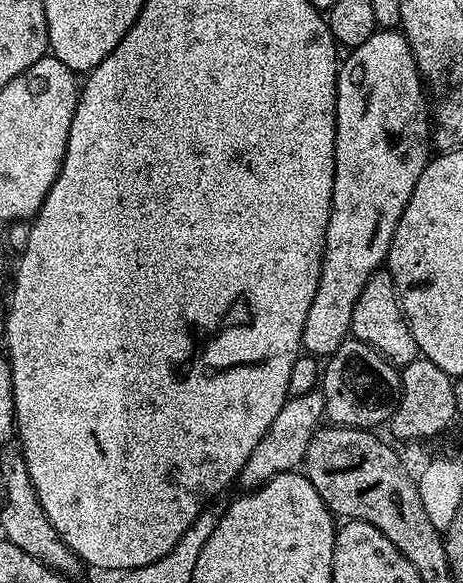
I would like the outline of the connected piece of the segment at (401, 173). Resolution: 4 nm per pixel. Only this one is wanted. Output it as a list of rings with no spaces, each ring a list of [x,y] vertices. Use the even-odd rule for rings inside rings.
[[[381,28],[370,38],[363,40],[363,44],[353,47],[351,56],[340,63],[337,71],[337,131],[335,132],[335,184],[333,185],[333,199],[331,212],[327,220],[325,233],[325,251],[321,257],[321,275],[319,288],[315,292],[315,300],[311,300],[311,309],[307,311],[307,320],[303,320],[303,336],[301,344],[306,354],[314,356],[328,356],[334,354],[351,334],[351,312],[355,312],[355,300],[359,300],[359,292],[363,292],[363,284],[376,270],[386,265],[391,248],[391,240],[395,236],[395,228],[411,200],[411,192],[415,192],[415,184],[419,184],[419,176],[423,176],[423,168],[431,157],[431,102],[427,97],[426,87],[415,64],[415,56],[411,52],[409,42],[397,28]]]

